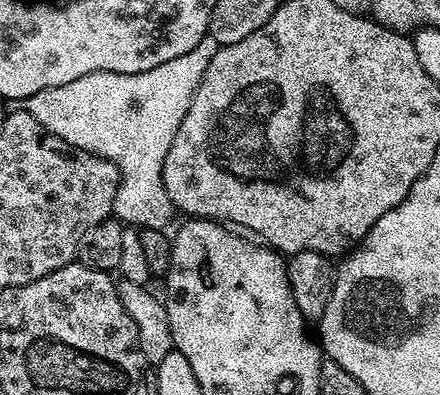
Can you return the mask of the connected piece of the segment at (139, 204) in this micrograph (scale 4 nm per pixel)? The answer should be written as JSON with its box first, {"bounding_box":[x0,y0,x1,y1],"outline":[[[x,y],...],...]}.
{"bounding_box":[21,35,218,230],"outline":[[[208,35],[201,39],[201,43],[197,43],[197,47],[193,47],[193,51],[185,51],[185,55],[169,59],[169,63],[161,63],[161,67],[140,73],[101,71],[81,75],[81,79],[73,79],[73,83],[61,83],[61,87],[45,87],[45,91],[37,91],[37,95],[26,97],[21,105],[26,113],[37,119],[37,123],[41,123],[41,127],[45,127],[45,131],[57,135],[57,139],[81,151],[96,153],[118,167],[119,186],[111,211],[124,226],[138,227],[140,230],[166,230],[167,224],[177,217],[177,210],[169,199],[169,191],[165,189],[163,182],[165,155],[169,155],[177,127],[181,127],[181,119],[185,119],[185,111],[189,111],[189,103],[193,103],[193,95],[218,50],[217,39]]]}

